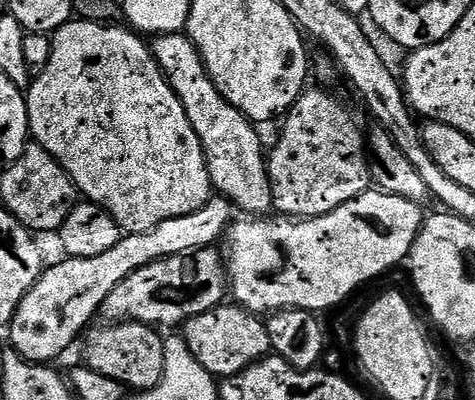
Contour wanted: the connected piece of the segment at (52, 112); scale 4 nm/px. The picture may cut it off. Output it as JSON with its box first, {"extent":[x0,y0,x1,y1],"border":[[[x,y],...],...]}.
{"extent":[25,20,213,235],"border":[[[72,20],[55,31],[51,38],[49,64],[45,64],[45,68],[34,75],[31,85],[25,90],[27,124],[30,137],[38,145],[44,146],[59,161],[61,169],[69,175],[71,181],[75,183],[75,189],[86,201],[93,202],[105,212],[109,212],[109,216],[113,216],[113,220],[117,220],[119,229],[124,235],[148,234],[153,228],[157,228],[157,224],[161,224],[165,220],[173,220],[177,216],[189,216],[189,212],[197,212],[197,208],[207,205],[213,196],[213,187],[207,171],[205,152],[201,148],[201,140],[197,136],[197,132],[193,132],[193,124],[189,124],[189,116],[185,116],[185,108],[181,104],[181,100],[177,100],[162,68],[152,56],[148,43],[138,33],[132,32],[122,25],[120,25],[121,27],[111,25],[115,24],[104,24],[102,21]]]}

